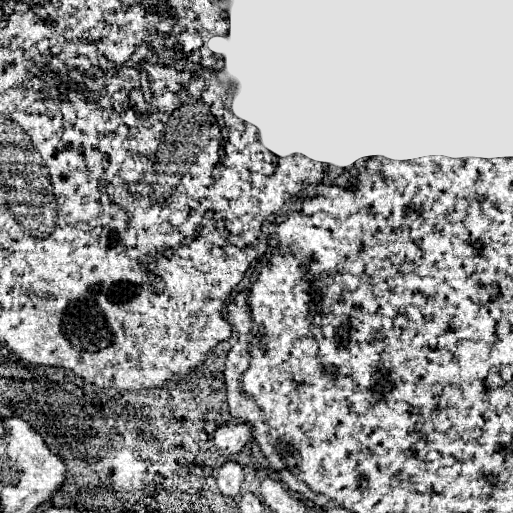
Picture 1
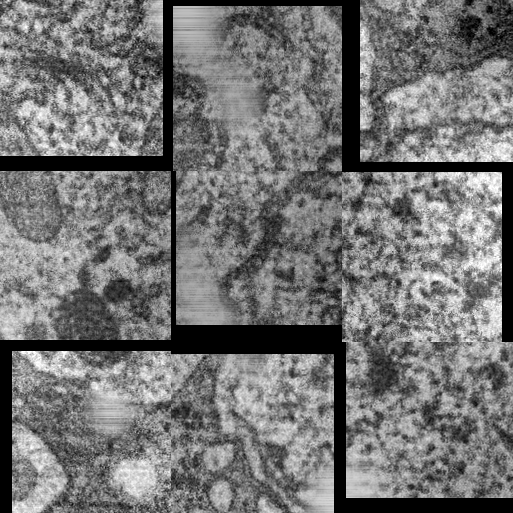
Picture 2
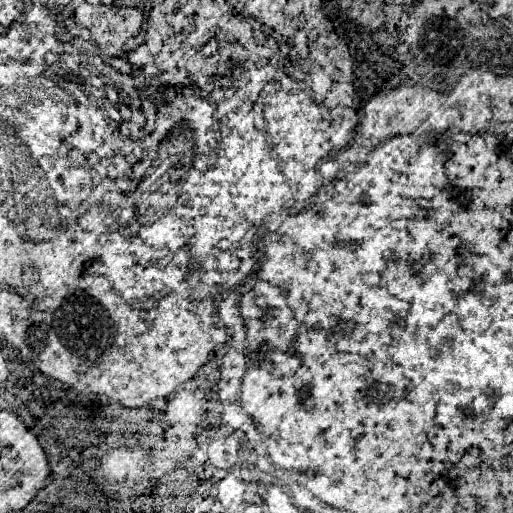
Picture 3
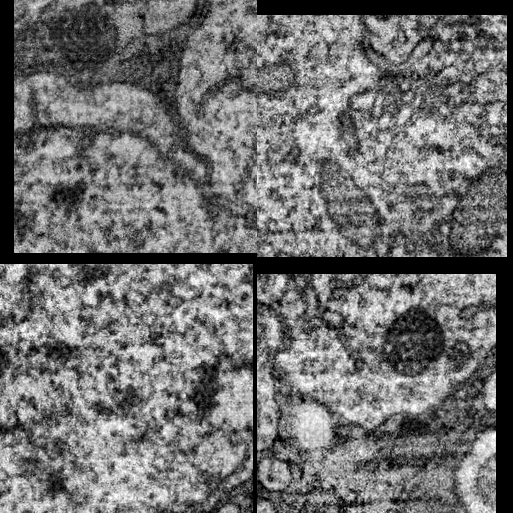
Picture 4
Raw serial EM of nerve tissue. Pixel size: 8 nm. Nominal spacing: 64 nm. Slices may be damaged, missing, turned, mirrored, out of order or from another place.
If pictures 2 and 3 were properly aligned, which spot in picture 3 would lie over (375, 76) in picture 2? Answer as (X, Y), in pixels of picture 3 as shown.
(358, 85)

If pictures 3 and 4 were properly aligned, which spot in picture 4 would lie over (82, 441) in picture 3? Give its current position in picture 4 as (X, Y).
(413, 458)

